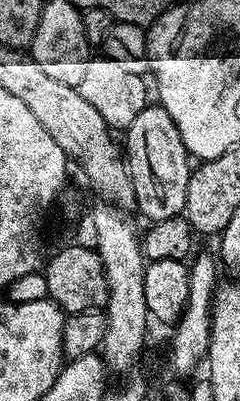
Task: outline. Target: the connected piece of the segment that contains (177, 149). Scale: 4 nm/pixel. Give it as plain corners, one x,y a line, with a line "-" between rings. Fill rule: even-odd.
149,103
142,114
130,122
125,136
128,137
122,140
122,152
126,157
128,173
132,175
138,212
148,222
181,215
186,202
190,157
182,142
182,134
178,134
178,126
174,126
174,118
170,118
159,103

